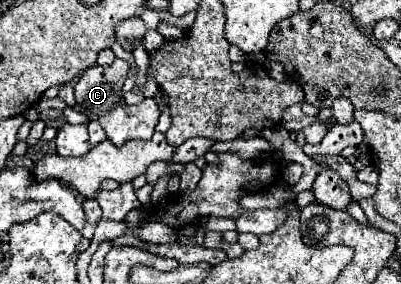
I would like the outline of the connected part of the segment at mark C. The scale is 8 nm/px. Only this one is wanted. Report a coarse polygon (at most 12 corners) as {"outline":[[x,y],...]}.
{"outline":[[127,61],[85,69],[75,109],[123,145],[149,139],[159,121],[151,97],[125,103]]}

